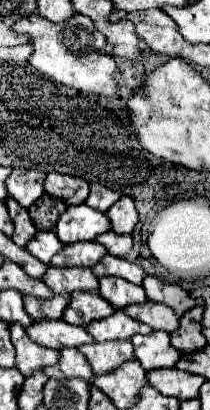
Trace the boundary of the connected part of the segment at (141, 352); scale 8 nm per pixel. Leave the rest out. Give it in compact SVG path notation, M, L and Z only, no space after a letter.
M153 331L149 335L133 335L131 337L135 357L143 365L143 369L159 369L159 367L175 367L181 353L171 347L169 333Z

